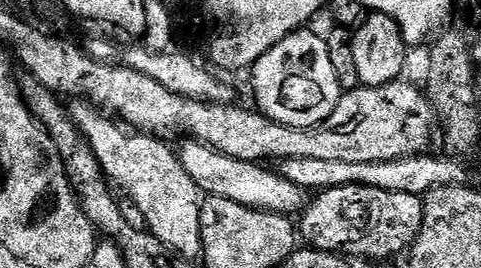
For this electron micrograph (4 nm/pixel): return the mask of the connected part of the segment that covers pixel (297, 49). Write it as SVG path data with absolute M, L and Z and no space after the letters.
M298 29L275 45L251 68L256 106L269 119L288 127L317 127L335 109L343 94L329 47L310 29Z

